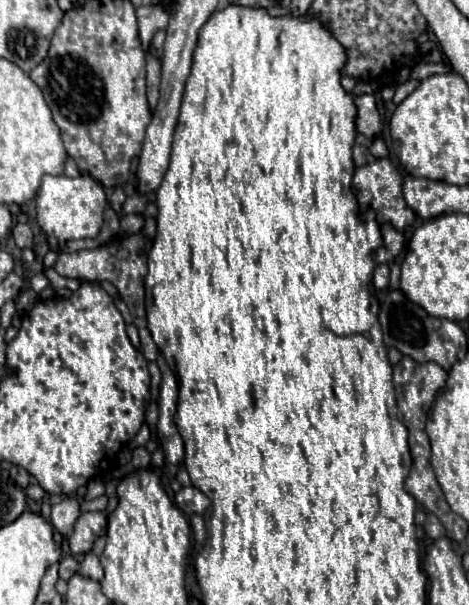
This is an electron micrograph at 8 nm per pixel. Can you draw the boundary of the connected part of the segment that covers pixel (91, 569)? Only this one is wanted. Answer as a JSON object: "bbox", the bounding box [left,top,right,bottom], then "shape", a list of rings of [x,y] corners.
{"bbox":[79,552,103,580],"shape":[[[87,552],[81,560],[81,566],[79,566],[79,574],[85,576],[85,578],[91,578],[91,580],[101,580],[103,578],[103,570],[101,570],[101,562],[99,558],[95,556],[95,552]]]}

